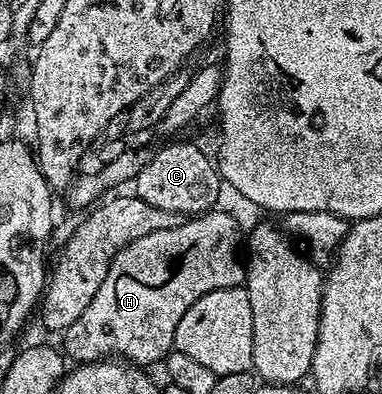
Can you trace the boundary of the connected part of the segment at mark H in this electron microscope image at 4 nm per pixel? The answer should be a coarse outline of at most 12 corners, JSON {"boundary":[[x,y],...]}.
{"boundary":[[214,208],[120,250],[63,331],[77,364],[142,368],[187,308],[244,283]]}

